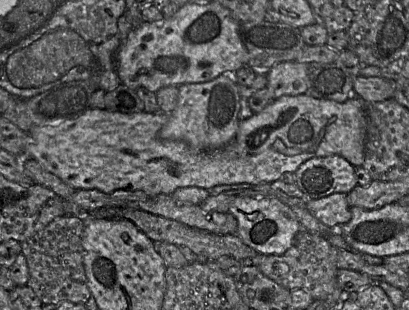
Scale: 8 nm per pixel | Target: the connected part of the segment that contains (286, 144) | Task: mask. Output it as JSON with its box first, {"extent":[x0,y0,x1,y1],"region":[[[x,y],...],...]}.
{"extent":[25,94,366,195],"region":[[[307,94],[300,95],[284,95],[274,99],[259,113],[254,113],[247,119],[240,120],[237,133],[234,139],[227,145],[210,150],[195,150],[191,148],[186,142],[181,140],[165,140],[159,136],[160,130],[167,121],[169,114],[161,111],[155,113],[147,113],[145,111],[137,113],[119,113],[108,111],[106,109],[92,109],[83,112],[82,114],[69,118],[65,121],[56,123],[54,125],[45,125],[33,128],[31,132],[27,133],[28,143],[25,150],[25,158],[35,159],[45,170],[54,174],[64,183],[69,185],[75,191],[77,190],[99,190],[104,193],[111,193],[117,190],[126,191],[143,191],[149,195],[166,194],[171,195],[176,189],[181,187],[202,187],[210,189],[216,185],[222,184],[236,184],[236,183],[271,183],[275,180],[281,179],[285,172],[294,173],[297,168],[306,160],[313,157],[321,157],[327,155],[340,155],[349,161],[354,167],[362,166],[365,156],[365,138],[366,138],[366,104],[362,99],[356,95],[349,98],[345,102],[336,102],[327,99],[317,99]]]}

